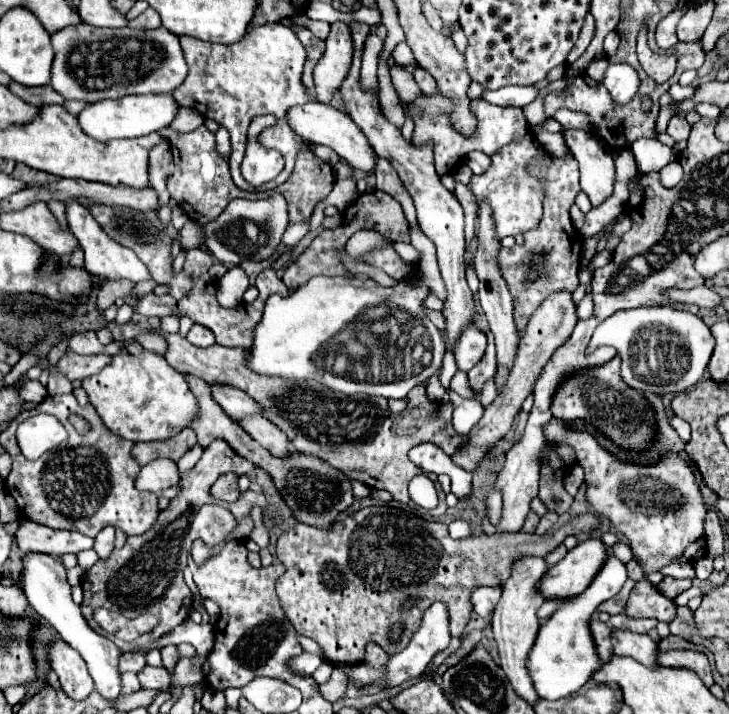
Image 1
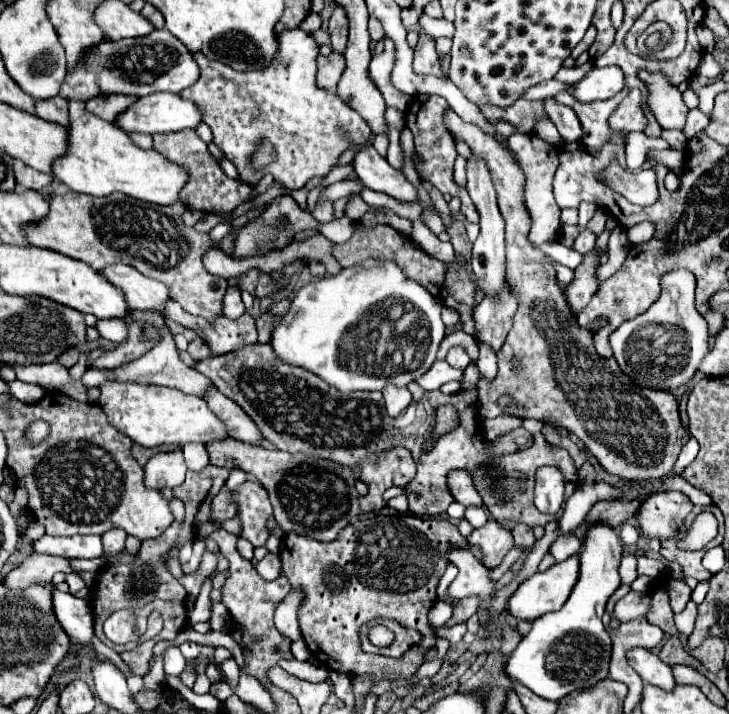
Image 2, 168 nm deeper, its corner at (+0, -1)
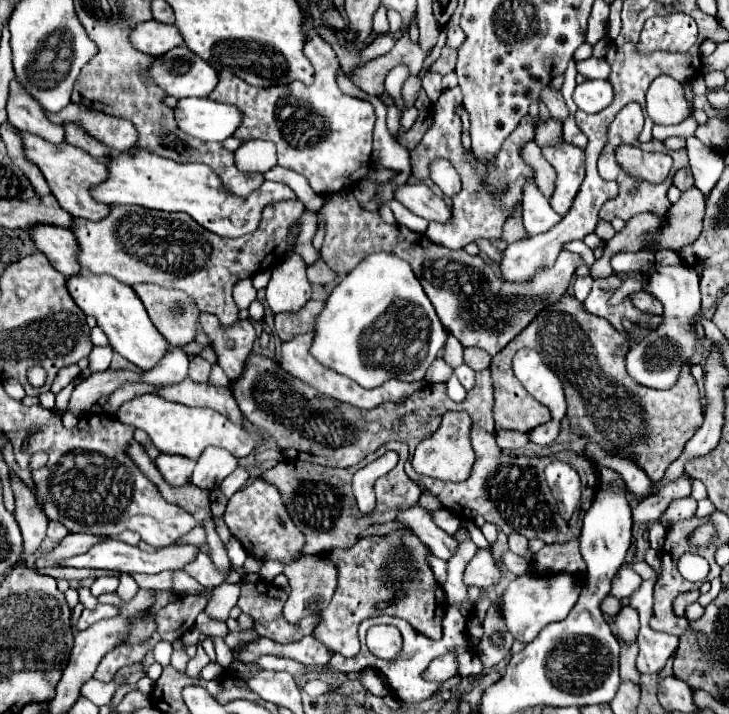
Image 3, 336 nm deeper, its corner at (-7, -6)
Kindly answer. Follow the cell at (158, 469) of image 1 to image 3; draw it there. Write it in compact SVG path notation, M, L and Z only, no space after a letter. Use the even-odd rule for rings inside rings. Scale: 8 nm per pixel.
M159 454L155 460L157 470L161 472L163 480L169 482L169 486L183 486L191 480L195 460L183 458L183 456L171 456L171 454Z

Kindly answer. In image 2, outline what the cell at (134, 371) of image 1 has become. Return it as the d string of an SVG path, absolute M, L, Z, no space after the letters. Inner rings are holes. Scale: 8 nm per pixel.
M104 383L100 391L100 407L104 409L108 421L142 447L184 447L190 441L212 443L228 437L224 423L208 409L204 399L186 395L178 389L136 383Z

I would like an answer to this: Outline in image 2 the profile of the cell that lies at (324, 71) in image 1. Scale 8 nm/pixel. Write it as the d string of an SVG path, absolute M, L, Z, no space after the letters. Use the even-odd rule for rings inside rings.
M338 5L334 9L334 15L330 19L330 25L328 25L328 31L330 31L330 39L332 39L332 49L336 53L344 53L346 49L346 41L348 41L348 15L346 11Z

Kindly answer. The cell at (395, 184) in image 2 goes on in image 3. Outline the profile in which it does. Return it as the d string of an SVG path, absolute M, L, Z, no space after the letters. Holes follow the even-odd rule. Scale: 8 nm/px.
M423 182L417 184L401 184L395 188L395 200L401 202L405 208L409 208L413 214L435 220L435 222L447 222L451 218L449 206L443 202L443 198L435 196L431 188Z

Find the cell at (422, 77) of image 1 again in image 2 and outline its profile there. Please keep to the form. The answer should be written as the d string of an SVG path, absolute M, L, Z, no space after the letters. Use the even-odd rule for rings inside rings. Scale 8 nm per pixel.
M420 33L418 37L418 45L414 47L414 71L416 73L426 73L426 75L434 75L438 79L446 79L442 67L440 67L440 61L438 61L438 55L436 55L436 39L432 35L426 35L426 33Z

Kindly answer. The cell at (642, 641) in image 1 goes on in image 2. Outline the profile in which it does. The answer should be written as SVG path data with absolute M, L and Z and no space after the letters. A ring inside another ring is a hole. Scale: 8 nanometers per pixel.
M632 649L628 651L628 663L634 667L634 671L642 677L644 683L656 685L664 691L672 691L676 687L672 669L660 661L658 655L654 655L648 649Z

